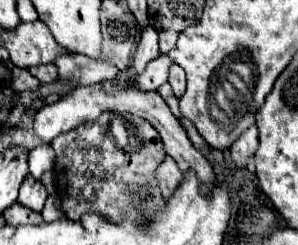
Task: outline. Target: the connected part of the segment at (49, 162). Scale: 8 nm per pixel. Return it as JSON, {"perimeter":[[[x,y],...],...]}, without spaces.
{"perimeter":[[[50,144],[37,146],[29,152],[29,173],[39,180],[46,170],[53,169],[55,158],[55,152]]]}

